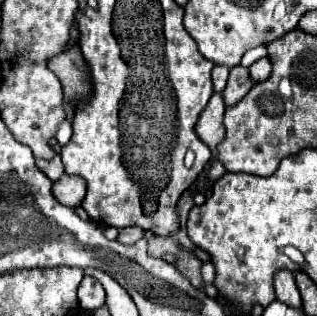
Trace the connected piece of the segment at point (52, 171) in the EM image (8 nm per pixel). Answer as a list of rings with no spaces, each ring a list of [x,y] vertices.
[[[54,156],[52,160],[36,158],[36,166],[38,166],[52,182],[56,182],[56,180],[64,174],[64,166],[62,166],[62,162],[60,162],[60,156]]]

